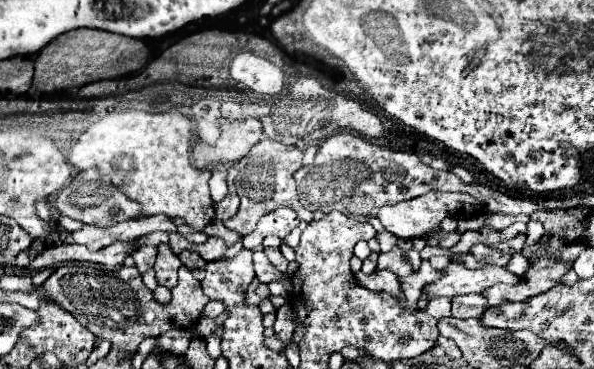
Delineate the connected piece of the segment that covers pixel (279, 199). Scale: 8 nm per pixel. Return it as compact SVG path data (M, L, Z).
M264 139L258 145L250 149L250 153L238 163L238 177L236 177L236 193L240 197L240 209L234 217L226 219L224 225L230 231L236 231L240 235L248 235L254 231L258 219L278 207L290 207L298 213L300 221L310 223L314 215L306 211L296 195L296 185L294 185L294 171L302 167L302 151L298 151L294 145L282 145L272 139Z

